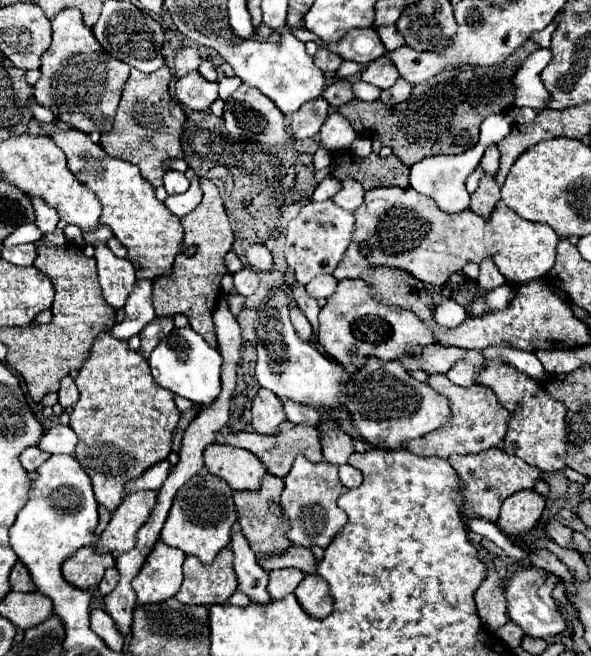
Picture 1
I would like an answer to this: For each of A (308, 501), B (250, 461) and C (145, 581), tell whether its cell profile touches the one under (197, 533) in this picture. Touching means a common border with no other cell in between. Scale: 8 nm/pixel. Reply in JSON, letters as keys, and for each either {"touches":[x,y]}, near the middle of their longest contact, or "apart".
{"A":"apart","B":{"touches":[223,480]},"C":{"touches":[173,546]}}

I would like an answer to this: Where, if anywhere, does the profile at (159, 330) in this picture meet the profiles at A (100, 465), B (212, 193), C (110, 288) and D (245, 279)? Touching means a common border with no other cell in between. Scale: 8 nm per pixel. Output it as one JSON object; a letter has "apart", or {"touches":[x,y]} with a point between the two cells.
{"A":{"touches":[142,355]},"B":{"touches":[164,316]},"C":"apart","D":"apart"}

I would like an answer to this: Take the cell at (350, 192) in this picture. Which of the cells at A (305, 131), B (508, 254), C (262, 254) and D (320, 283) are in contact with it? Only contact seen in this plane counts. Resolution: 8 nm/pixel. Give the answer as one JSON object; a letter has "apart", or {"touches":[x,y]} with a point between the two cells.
{"A":"apart","B":{"touches":[361,203]},"C":"apart","D":"apart"}

